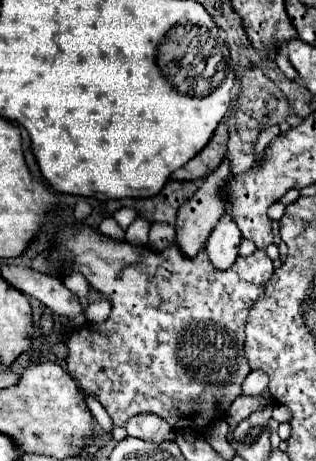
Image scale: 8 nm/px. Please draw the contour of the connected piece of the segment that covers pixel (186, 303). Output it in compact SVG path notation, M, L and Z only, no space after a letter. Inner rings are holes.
M77 224L75 228L65 228L59 234L57 250L53 252L51 262L67 266L65 274L79 270L87 282L113 304L105 322L85 324L79 330L73 328L67 342L67 372L79 382L79 388L85 394L91 394L101 402L115 426L125 426L127 420L137 414L157 414L165 418L173 430L193 428L201 432L209 422L227 416L233 400L243 394L241 384L251 372L243 352L245 320L265 282L273 276L273 264L265 250L255 250L247 258L239 256L229 270L221 272L209 264L205 250L201 250L197 258L189 260L175 244L161 252L153 252L145 246L139 248L127 242L111 240L93 228ZM213 386L227 392L227 396L221 394L219 400L219 396L213 394Z

